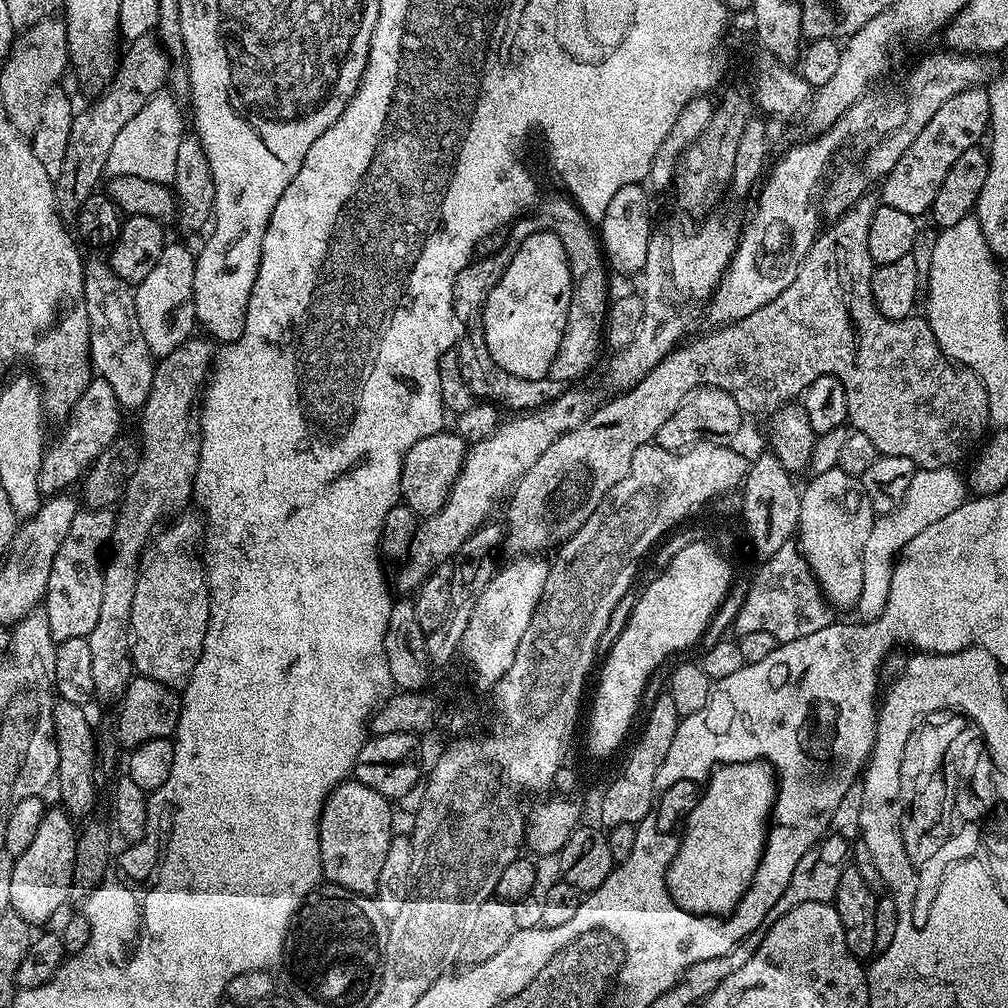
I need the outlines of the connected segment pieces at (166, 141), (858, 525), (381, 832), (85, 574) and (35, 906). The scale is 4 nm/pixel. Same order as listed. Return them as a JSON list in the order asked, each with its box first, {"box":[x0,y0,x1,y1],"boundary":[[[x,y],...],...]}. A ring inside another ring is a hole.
[{"box":[106,95,186,185],"boundary":[[[168,95],[150,97],[146,106],[142,106],[142,110],[138,110],[138,114],[134,114],[134,118],[130,118],[122,130],[118,130],[118,138],[114,138],[106,169],[109,177],[137,176],[166,185],[175,181],[174,166],[178,166],[178,146],[186,138],[186,132],[184,116],[175,98]]]},{"box":[798,466,874,605],"boundary":[[[839,466],[813,475],[810,480],[812,481],[808,485],[803,485],[800,494],[798,547],[808,560],[808,565],[812,567],[812,573],[816,576],[816,581],[820,584],[820,590],[824,596],[833,605],[835,603],[855,605],[862,594],[862,560],[868,529],[874,523],[874,513],[868,501],[868,495],[861,488],[859,479],[846,474]]]},{"box":[318,778,391,896],"boundary":[[[349,778],[328,796],[320,812],[318,846],[320,847],[320,870],[329,885],[345,888],[358,896],[375,893],[378,874],[382,874],[382,862],[390,850],[391,812],[389,797],[370,790],[355,778]]]},{"box":[42,507,117,642],"boundary":[[[85,507],[77,511],[74,522],[70,522],[70,534],[66,534],[66,542],[62,542],[62,546],[58,546],[58,554],[54,554],[54,566],[50,570],[42,611],[48,616],[52,638],[57,642],[89,636],[98,622],[98,610],[102,610],[106,549],[112,543],[116,517],[117,513],[111,507]]]},{"box":[10,807,77,926],"boundary":[[[49,807],[42,822],[38,822],[38,831],[34,833],[34,842],[30,842],[26,854],[15,857],[10,874],[10,908],[17,912],[30,926],[44,924],[68,900],[68,892],[73,891],[72,867],[75,864],[75,844],[77,829],[72,829],[73,817],[63,807]]]}]

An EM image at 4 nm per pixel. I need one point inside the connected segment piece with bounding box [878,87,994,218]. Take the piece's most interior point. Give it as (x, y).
(917, 176)

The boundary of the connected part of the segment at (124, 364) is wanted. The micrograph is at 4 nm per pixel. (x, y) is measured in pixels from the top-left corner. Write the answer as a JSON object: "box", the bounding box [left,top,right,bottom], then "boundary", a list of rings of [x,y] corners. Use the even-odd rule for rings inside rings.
{"box":[84,258,156,409],"boundary":[[[88,258],[84,260],[84,301],[90,330],[88,354],[95,375],[111,386],[121,409],[143,409],[154,382],[156,364],[146,338],[142,338],[142,326],[138,326],[135,291],[114,274],[107,259]]]}

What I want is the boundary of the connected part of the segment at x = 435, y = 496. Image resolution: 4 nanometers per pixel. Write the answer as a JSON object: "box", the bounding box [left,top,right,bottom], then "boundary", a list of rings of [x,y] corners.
{"box":[400,430,469,518],"boundary":[[[452,430],[435,432],[418,442],[414,442],[414,446],[410,446],[410,450],[402,462],[402,474],[400,475],[400,496],[403,503],[404,500],[408,503],[410,511],[417,512],[420,518],[427,518],[433,516],[444,505],[446,498],[450,494],[450,490],[454,486],[454,482],[458,478],[458,474],[462,470],[464,457],[468,455],[468,450],[469,445],[466,441]]]}

